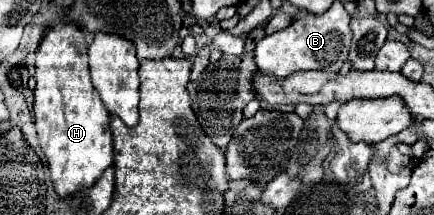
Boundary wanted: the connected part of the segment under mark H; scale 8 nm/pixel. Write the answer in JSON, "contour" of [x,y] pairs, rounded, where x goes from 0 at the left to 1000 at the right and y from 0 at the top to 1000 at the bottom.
{"contour":[[[136,107],[104,153],[85,237],[81,377],[85,405],[81,405],[81,479],[76,479],[76,563],[81,563],[90,674],[113,758],[127,898],[141,926],[150,926],[191,870],[210,870],[219,833],[228,833],[237,795],[260,767],[260,647],[251,619],[256,535],[237,498],[228,433],[210,386],[205,302],[200,302],[200,209],[187,135],[177,135],[164,107]]]}

